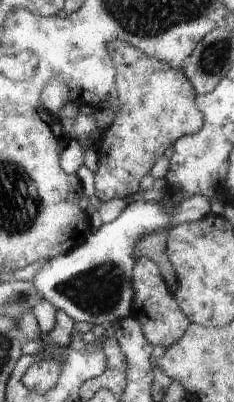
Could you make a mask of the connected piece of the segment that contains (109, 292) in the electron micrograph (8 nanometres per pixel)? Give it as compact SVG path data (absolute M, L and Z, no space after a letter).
M200 195L187 198L180 203L178 210L173 215L167 213L160 202L132 202L125 206L117 219L111 223L102 225L83 245L77 246L68 254L60 255L51 261L45 262L29 282L40 299L51 302L56 309L63 310L73 320L102 325L105 328L114 327L117 321L132 317L134 308L132 275L137 262L137 259L134 258L136 243L148 233L167 228L171 230L188 221L195 222L208 216L211 213L210 198Z

